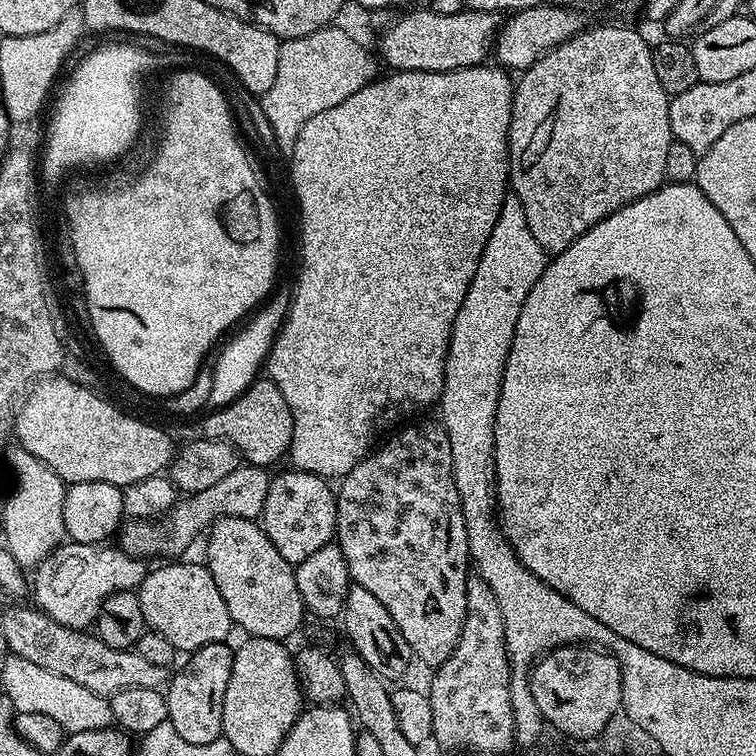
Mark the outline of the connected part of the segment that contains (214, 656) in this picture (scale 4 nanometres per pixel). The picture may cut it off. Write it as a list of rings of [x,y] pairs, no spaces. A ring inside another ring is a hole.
[[[207,644],[191,653],[180,673],[171,677],[166,688],[168,697],[168,720],[186,742],[209,744],[224,731],[222,726],[222,701],[226,699],[226,686],[232,673],[233,645]]]

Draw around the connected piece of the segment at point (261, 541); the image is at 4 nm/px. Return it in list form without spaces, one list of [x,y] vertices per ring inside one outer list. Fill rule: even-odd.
[[[221,516],[207,533],[208,560],[206,566],[222,594],[226,598],[226,610],[230,610],[230,618],[237,629],[240,628],[249,637],[270,638],[281,642],[287,641],[300,628],[300,623],[306,617],[306,609],[302,602],[302,594],[298,594],[298,582],[293,565],[278,554],[274,542],[257,521],[233,516]]]

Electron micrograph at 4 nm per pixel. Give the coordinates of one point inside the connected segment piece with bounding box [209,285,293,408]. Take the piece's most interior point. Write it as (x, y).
(237, 366)

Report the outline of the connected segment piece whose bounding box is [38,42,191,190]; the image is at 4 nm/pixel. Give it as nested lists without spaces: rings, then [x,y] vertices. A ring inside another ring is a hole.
[[[112,42],[88,53],[66,80],[57,85],[47,109],[49,112],[44,130],[44,144],[38,160],[38,176],[43,187],[45,185],[52,190],[70,172],[110,162],[120,157],[133,144],[142,126],[144,82],[150,72],[178,70],[189,65],[189,53],[180,50],[164,51],[168,52],[152,52],[130,42]]]

